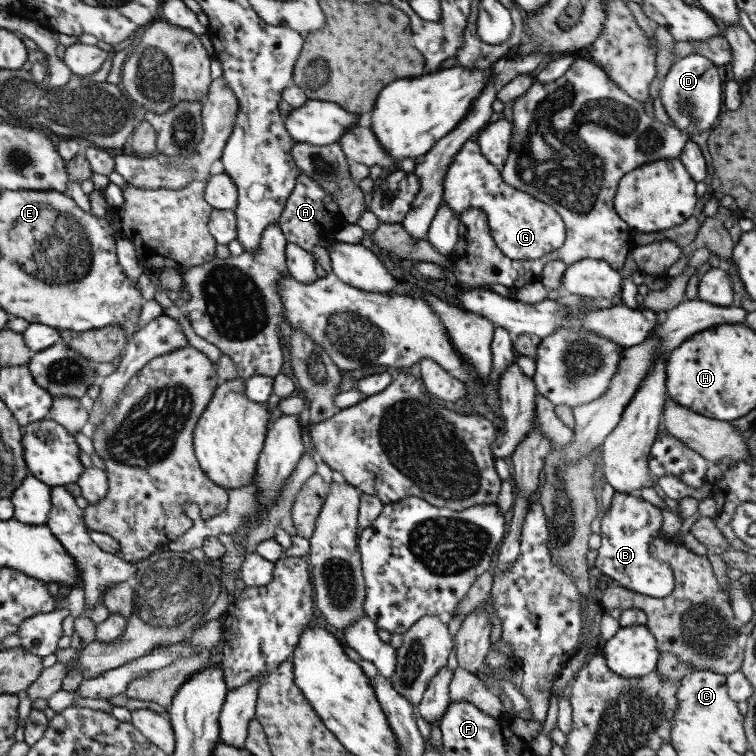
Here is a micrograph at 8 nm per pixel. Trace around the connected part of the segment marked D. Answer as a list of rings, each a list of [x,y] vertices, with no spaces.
[[[690,54],[675,59],[671,64],[661,80],[658,97],[675,128],[686,132],[688,139],[698,139],[702,132],[709,132],[717,123],[722,107],[721,93],[721,82],[716,66],[704,56]]]

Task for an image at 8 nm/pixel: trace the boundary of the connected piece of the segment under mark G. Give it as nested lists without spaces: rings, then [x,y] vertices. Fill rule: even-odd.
[[[467,140],[455,154],[443,180],[441,203],[445,203],[455,217],[469,207],[482,209],[487,217],[489,233],[499,251],[511,260],[535,260],[560,248],[564,242],[564,224],[551,206],[533,195],[514,190],[502,182],[500,172],[487,161],[475,140]]]

